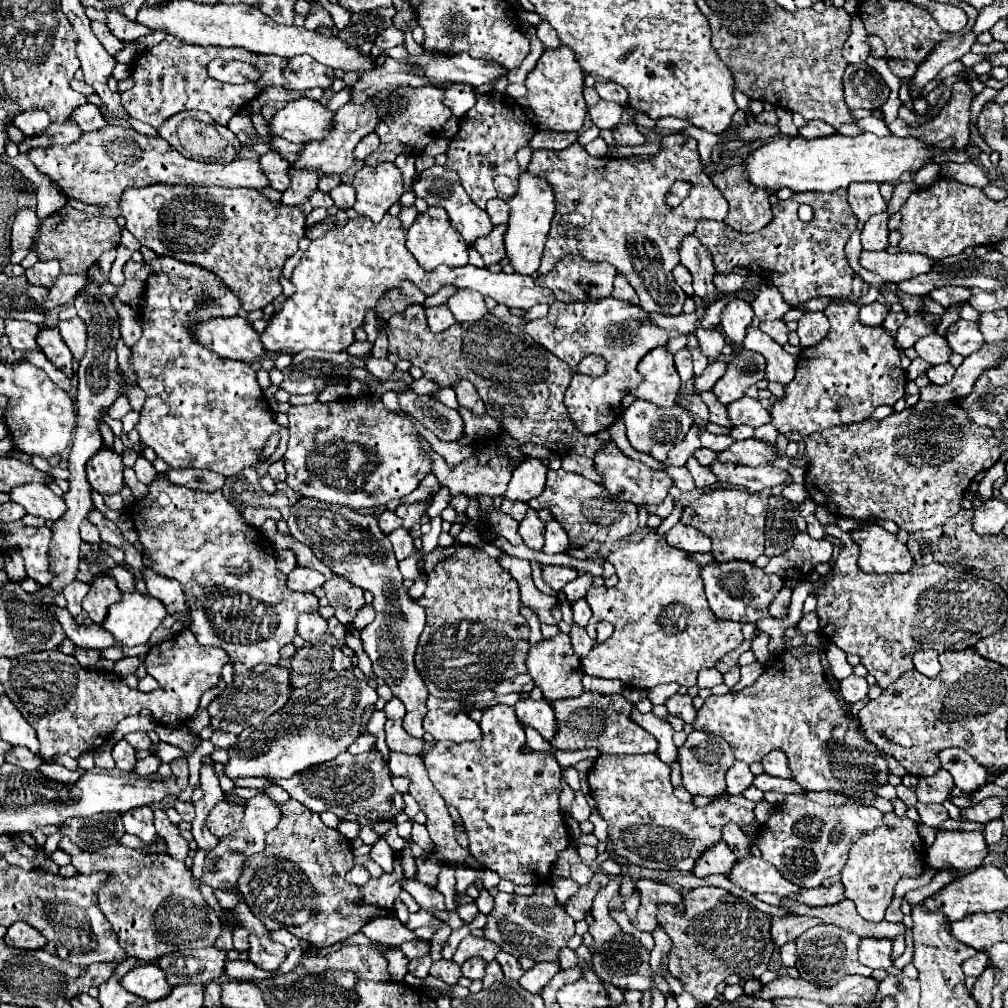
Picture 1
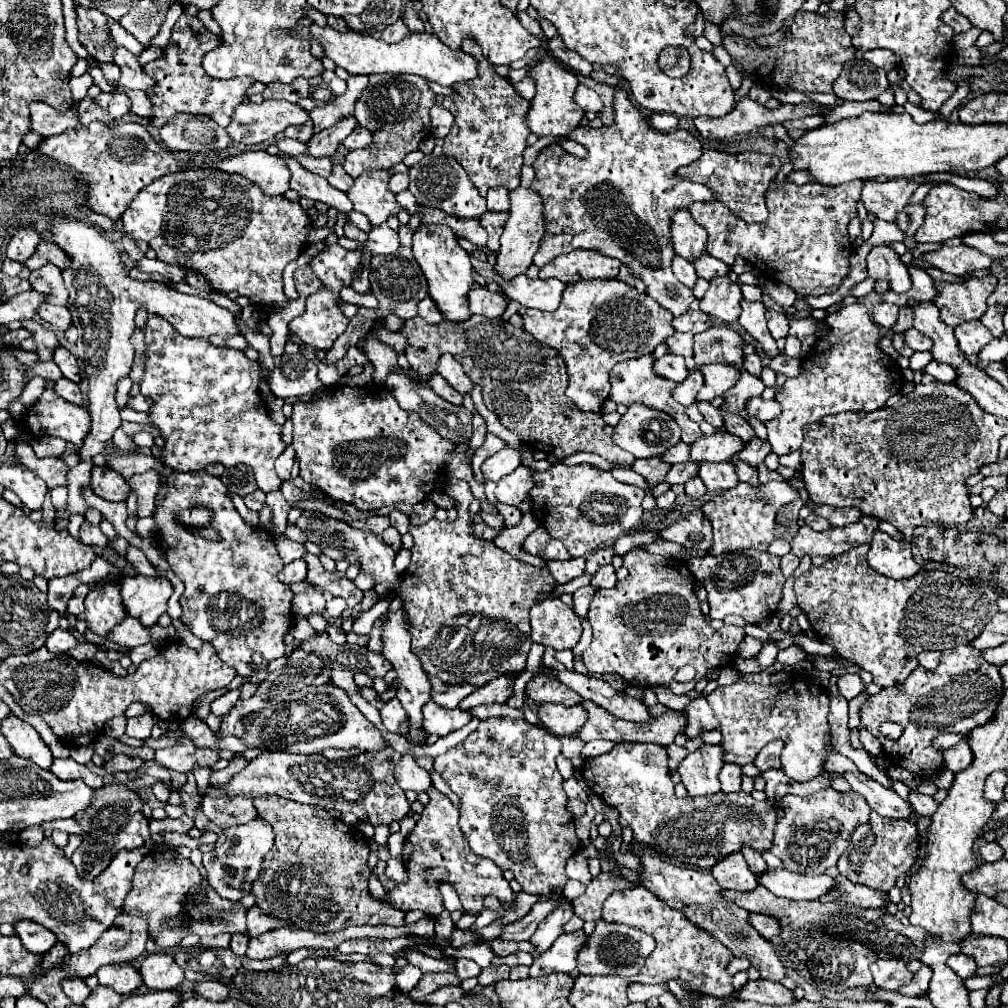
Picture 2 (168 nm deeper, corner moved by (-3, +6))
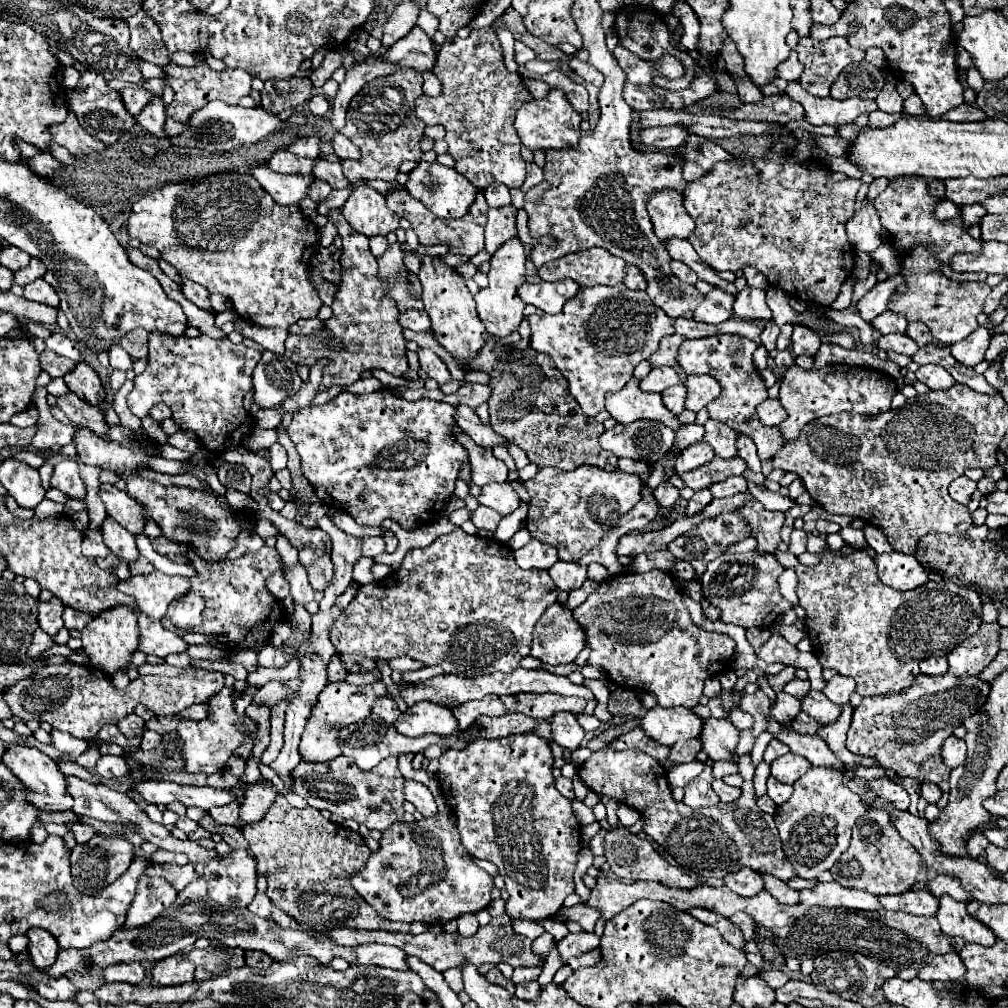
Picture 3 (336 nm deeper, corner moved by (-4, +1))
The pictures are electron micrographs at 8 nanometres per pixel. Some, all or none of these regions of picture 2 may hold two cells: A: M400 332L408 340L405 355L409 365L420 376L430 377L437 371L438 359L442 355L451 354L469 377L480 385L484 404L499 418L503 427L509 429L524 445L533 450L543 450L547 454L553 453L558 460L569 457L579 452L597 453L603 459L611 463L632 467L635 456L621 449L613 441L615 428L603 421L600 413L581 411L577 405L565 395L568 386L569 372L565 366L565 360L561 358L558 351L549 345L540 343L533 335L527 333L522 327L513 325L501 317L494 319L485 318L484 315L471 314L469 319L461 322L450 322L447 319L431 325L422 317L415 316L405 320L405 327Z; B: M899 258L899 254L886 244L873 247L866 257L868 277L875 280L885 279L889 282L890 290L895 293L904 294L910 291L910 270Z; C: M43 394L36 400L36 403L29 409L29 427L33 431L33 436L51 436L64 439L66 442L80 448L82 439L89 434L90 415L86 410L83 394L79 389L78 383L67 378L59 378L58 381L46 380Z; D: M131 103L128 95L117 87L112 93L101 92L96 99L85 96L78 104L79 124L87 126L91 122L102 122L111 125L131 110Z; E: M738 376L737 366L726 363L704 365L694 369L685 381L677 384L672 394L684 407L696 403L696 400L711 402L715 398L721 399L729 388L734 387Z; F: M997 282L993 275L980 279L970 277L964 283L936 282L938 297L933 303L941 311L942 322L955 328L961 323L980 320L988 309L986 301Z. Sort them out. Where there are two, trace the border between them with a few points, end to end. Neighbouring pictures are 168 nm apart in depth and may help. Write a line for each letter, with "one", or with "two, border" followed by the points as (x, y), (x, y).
A: one
B: one
C: two, border (56, 381), (54, 389), (59, 394), (71, 402), (84, 405)
D: two, border (94, 99), (104, 109), (114, 121)
E: two, border (700, 368), (703, 383), (696, 394), (696, 399)
F: one

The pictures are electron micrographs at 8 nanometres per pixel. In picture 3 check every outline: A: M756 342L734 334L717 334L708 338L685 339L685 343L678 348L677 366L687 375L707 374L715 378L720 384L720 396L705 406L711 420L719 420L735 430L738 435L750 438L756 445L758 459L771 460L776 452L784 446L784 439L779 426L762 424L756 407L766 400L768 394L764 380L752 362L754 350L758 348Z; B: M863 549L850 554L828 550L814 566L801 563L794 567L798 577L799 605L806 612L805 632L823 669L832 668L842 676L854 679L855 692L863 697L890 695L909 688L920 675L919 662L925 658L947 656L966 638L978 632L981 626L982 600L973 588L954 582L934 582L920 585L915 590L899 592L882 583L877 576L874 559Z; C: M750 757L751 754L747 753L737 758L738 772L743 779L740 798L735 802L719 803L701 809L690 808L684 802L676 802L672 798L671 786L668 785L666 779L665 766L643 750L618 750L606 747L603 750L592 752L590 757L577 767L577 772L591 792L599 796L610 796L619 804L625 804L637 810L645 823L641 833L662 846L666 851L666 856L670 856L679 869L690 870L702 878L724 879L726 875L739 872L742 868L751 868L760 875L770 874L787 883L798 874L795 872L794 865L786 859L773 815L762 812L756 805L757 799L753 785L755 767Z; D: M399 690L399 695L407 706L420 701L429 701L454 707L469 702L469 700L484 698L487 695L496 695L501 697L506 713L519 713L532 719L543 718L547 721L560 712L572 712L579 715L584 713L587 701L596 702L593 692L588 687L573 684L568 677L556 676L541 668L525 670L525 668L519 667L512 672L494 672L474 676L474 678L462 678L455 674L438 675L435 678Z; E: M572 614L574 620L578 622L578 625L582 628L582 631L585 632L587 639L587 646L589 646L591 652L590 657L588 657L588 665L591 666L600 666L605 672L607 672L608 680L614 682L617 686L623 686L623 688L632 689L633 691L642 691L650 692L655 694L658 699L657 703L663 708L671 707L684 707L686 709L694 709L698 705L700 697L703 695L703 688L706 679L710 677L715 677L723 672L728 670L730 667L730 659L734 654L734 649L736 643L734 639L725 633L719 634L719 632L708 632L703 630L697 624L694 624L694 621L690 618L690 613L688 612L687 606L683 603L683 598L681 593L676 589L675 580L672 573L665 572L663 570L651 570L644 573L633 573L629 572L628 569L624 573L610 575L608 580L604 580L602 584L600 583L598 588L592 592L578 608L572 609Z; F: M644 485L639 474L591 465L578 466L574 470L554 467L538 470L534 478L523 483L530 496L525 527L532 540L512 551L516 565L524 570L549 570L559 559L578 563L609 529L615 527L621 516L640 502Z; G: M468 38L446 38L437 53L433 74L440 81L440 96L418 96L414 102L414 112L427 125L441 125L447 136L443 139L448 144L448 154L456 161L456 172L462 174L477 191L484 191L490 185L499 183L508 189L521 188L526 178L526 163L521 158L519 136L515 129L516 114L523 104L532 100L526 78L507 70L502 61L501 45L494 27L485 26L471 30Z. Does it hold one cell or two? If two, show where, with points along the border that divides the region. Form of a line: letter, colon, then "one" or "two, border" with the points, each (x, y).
A: one
B: one
C: one
D: two, border (501, 697), (520, 692), (554, 692), (587, 700)
E: one
F: two, border (532, 539), (538, 539), (551, 545), (557, 552), (558, 559)
G: one

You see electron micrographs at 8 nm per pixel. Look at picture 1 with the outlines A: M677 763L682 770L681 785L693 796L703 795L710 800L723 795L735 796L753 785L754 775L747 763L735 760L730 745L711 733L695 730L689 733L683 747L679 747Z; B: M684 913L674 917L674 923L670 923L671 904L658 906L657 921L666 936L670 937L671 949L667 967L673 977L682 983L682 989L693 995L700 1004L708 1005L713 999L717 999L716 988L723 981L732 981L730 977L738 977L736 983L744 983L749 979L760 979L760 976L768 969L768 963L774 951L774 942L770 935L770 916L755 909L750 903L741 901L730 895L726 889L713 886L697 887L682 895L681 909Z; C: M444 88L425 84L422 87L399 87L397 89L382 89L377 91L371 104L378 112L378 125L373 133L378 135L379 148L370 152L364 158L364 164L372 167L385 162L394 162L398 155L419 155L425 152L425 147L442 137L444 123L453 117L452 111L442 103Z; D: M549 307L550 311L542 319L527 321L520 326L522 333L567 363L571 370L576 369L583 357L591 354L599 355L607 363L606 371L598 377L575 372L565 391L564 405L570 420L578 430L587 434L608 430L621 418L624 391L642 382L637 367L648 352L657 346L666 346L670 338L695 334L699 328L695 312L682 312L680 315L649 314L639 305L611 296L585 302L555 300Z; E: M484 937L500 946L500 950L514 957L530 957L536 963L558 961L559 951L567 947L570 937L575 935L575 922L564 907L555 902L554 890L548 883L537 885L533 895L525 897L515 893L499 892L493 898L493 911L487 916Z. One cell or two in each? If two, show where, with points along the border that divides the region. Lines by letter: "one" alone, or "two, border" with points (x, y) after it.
A: two, border (734, 759), (733, 763), (724, 773), (725, 794)
B: one
C: one
D: two, border (650, 314), (649, 319), (663, 328), (670, 337)
E: one

